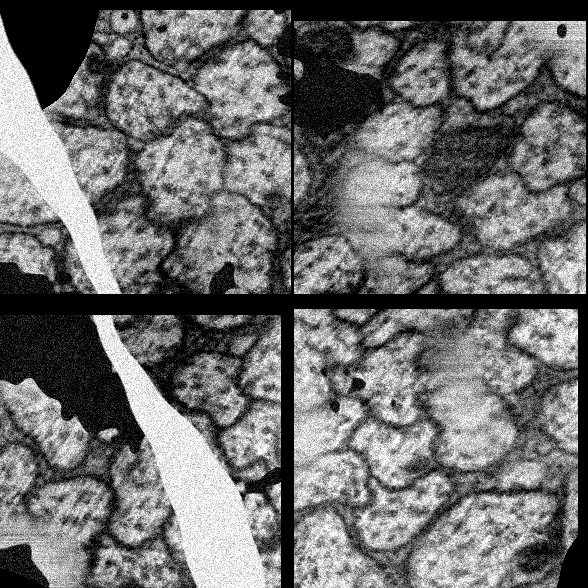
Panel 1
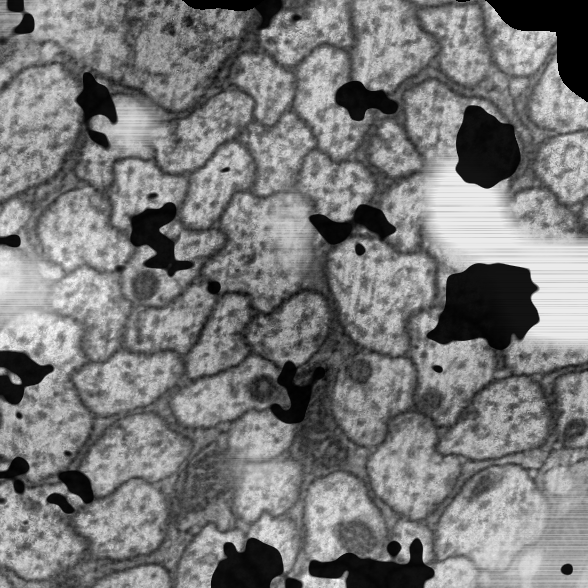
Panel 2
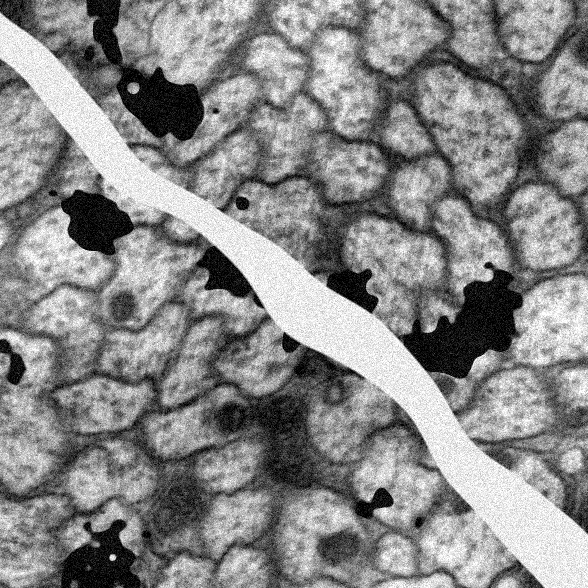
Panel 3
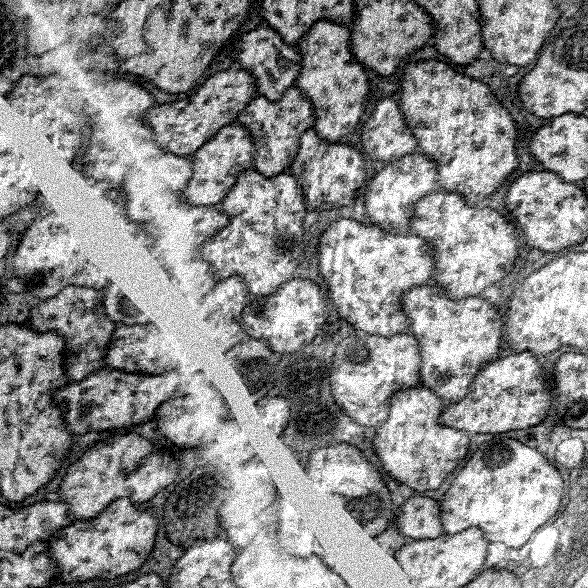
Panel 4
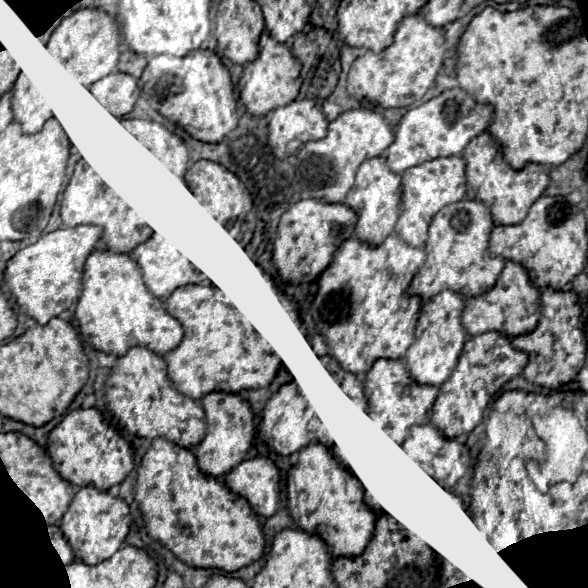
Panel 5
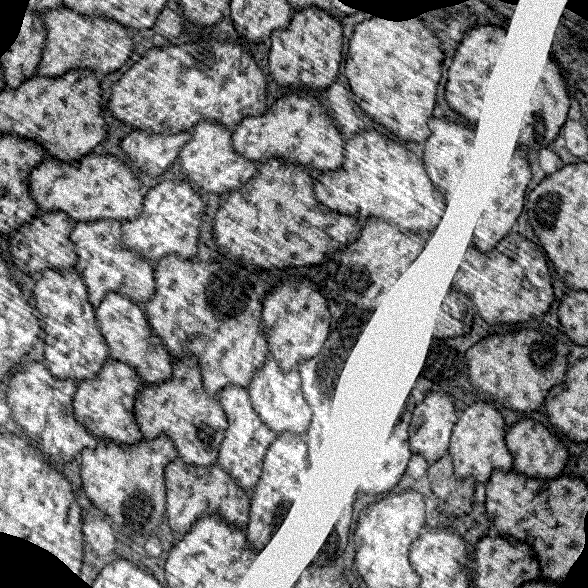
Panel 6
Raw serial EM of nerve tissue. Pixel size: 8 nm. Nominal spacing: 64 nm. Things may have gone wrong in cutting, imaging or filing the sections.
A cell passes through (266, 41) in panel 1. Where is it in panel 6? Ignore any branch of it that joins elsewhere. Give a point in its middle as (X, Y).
(579, 313)

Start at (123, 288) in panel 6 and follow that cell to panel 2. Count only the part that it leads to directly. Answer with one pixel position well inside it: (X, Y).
(279, 150)

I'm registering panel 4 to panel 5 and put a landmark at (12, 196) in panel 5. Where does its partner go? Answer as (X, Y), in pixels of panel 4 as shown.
(504, 479)

